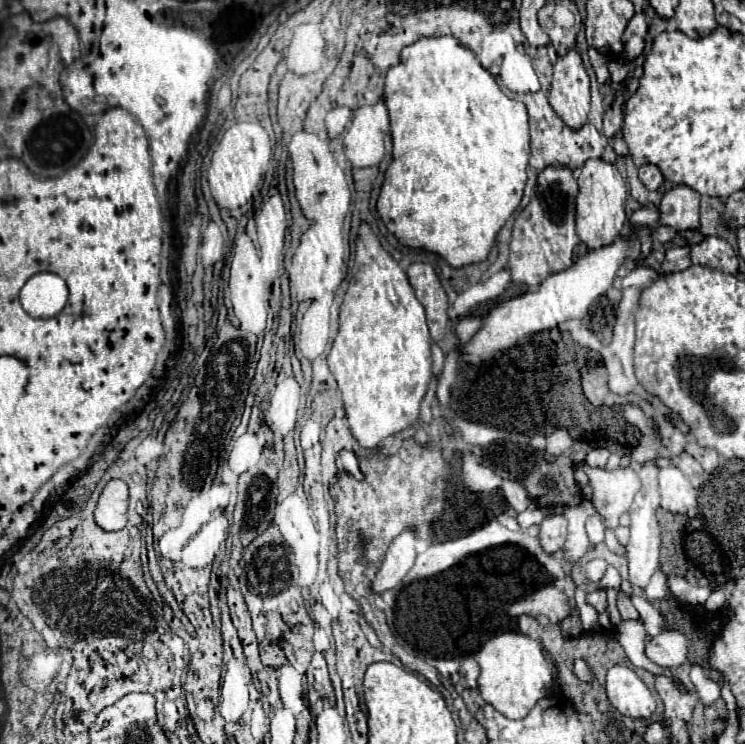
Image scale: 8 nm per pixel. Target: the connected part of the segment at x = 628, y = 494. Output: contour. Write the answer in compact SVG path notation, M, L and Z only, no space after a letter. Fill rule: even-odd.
M587 468L589 484L593 488L591 504L599 514L605 528L615 530L621 514L629 510L629 504L639 490L639 476L633 468Z

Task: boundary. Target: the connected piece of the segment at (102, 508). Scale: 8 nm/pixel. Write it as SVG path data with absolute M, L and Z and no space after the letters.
M123 480L105 484L95 508L95 522L107 532L117 532L127 524L127 484Z

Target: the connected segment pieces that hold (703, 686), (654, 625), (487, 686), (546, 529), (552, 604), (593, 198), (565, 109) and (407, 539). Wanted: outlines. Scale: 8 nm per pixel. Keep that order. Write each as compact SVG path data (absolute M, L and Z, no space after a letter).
M699 664L691 666L691 682L695 684L695 690L697 690L703 704L711 704L711 702L715 702L719 698L719 684L709 680L703 674L703 668Z
M633 596L631 602L633 602L633 606L637 608L643 624L645 624L645 628L647 628L647 632L649 632L651 636L657 636L659 632L665 630L665 620L663 620L661 612L659 612L651 602L647 602L645 598L639 598L639 596Z
M497 634L474 654L476 662L481 666L481 674L477 680L481 698L511 720L525 718L533 710L537 700L541 700L553 684L551 660L543 654L541 644L529 638L527 634Z
M547 516L541 522L541 532L539 532L539 540L545 552L559 552L563 550L565 544L565 536L567 536L567 520L563 516Z
M547 584L547 586L539 588L537 592L533 592L531 596L515 602L509 608L509 614L511 616L527 614L533 618L547 616L551 622L561 622L563 618L567 618L571 614L571 608L569 608L569 600L567 600L565 592L555 588L553 584Z
M587 160L581 168L581 174L577 178L579 182L579 194L577 194L577 236L589 250L599 250L603 246L609 246L621 232L625 224L625 200L627 200L627 186L621 178L619 170L601 160Z
M575 48L559 56L553 64L553 82L549 90L551 108L571 126L581 128L589 112L589 76Z
M407 530L391 542L387 556L383 560L383 566L371 584L373 592L383 594L385 590L391 590L393 586L397 586L405 578L409 568L413 566L415 556L417 556L415 554L415 536L413 536L413 532Z

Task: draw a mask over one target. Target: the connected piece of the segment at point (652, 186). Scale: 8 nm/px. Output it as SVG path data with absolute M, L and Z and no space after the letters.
M645 164L639 168L639 180L649 188L649 190L659 190L659 186L663 184L663 174L657 166L653 164Z

